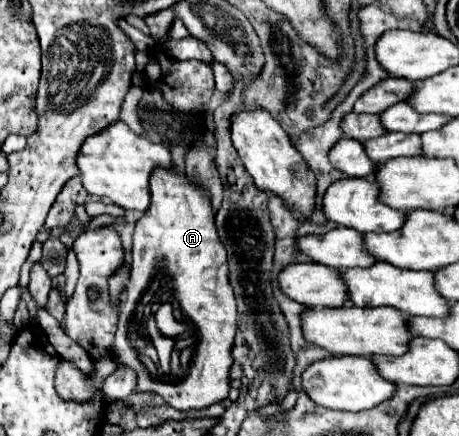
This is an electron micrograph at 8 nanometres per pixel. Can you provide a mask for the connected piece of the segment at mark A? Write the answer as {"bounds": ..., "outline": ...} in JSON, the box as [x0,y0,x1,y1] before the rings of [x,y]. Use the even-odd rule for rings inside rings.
{"bounds":[112,170,236,412],"outline":[[[154,170],[152,182],[152,206],[136,222],[134,246],[132,246],[132,276],[126,284],[126,296],[120,304],[118,330],[112,346],[112,360],[128,364],[138,372],[136,390],[160,394],[168,406],[190,412],[204,410],[228,398],[230,392],[230,350],[236,336],[236,300],[228,282],[226,248],[222,246],[212,206],[200,190],[188,186],[186,174],[176,170]],[[158,282],[166,282],[168,292],[178,300],[180,312],[194,328],[194,342],[190,348],[180,350],[178,362],[162,366],[158,352],[148,336],[146,324],[152,322],[158,308],[162,288]]]}

